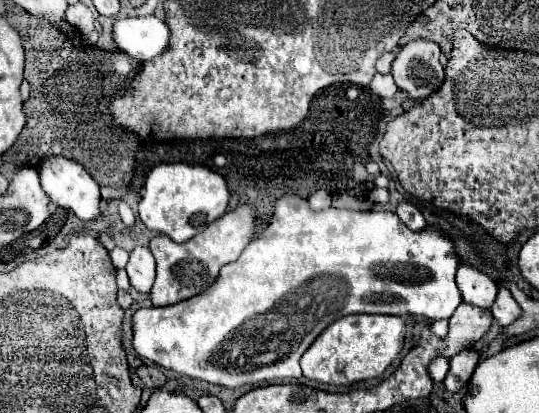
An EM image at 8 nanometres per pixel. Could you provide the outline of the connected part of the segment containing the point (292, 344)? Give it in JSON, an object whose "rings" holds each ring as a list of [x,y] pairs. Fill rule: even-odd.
{"rings":[[[284,195],[276,201],[274,207],[274,217],[268,225],[268,229],[256,237],[244,251],[242,255],[234,261],[228,263],[220,269],[220,275],[208,291],[202,291],[200,295],[186,299],[184,303],[174,303],[172,307],[156,307],[156,309],[138,309],[134,315],[134,349],[138,355],[162,365],[164,369],[208,381],[212,385],[222,385],[222,387],[240,387],[246,383],[262,383],[264,379],[294,379],[302,377],[300,371],[300,357],[304,351],[312,345],[312,341],[336,319],[352,315],[352,313],[384,313],[384,315],[418,315],[428,321],[442,319],[442,317],[452,317],[456,311],[456,305],[462,303],[462,295],[456,287],[456,269],[460,267],[462,257],[456,251],[454,239],[448,237],[446,231],[440,227],[432,225],[426,227],[424,231],[410,231],[392,211],[352,211],[352,209],[336,209],[328,207],[324,211],[312,211],[308,201],[296,197],[296,195]]]}

